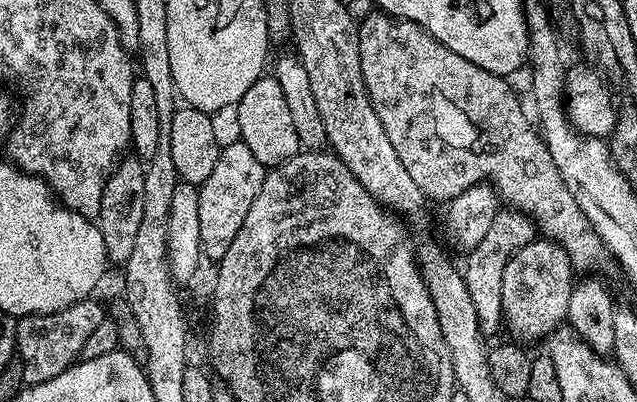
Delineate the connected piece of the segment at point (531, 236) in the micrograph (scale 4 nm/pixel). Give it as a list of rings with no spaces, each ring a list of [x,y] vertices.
[[[507,207],[505,210],[499,210],[496,218],[492,218],[482,241],[476,247],[469,249],[467,256],[470,257],[466,260],[464,275],[468,294],[476,308],[483,333],[490,334],[490,332],[496,331],[498,327],[500,329],[503,327],[504,266],[508,266],[512,254],[516,254],[526,244],[532,243],[535,238],[534,221],[524,215],[523,212],[519,212],[518,209]]]

